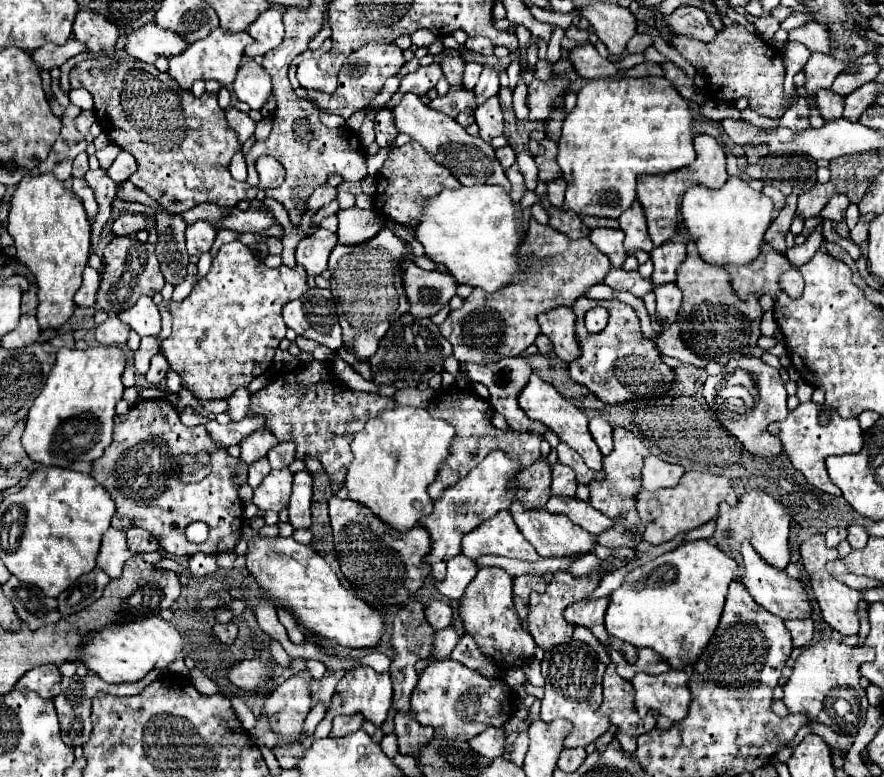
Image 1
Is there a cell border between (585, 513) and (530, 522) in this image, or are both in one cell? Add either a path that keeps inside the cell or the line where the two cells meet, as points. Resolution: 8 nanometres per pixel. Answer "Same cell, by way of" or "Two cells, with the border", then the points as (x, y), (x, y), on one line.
Two cells, with the border (545, 508), (547, 512), (566, 516), (567, 520), (572, 521), (574, 525), (579, 525), (582, 529), (595, 536)

